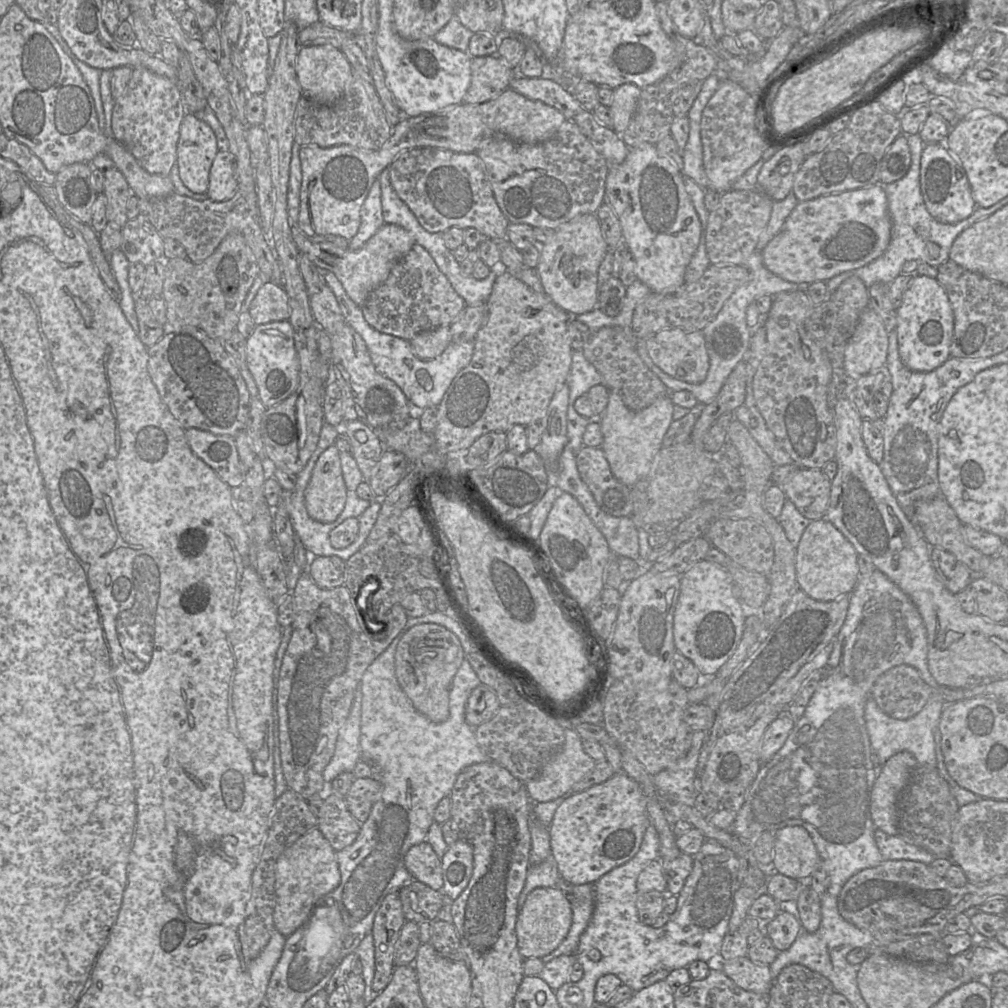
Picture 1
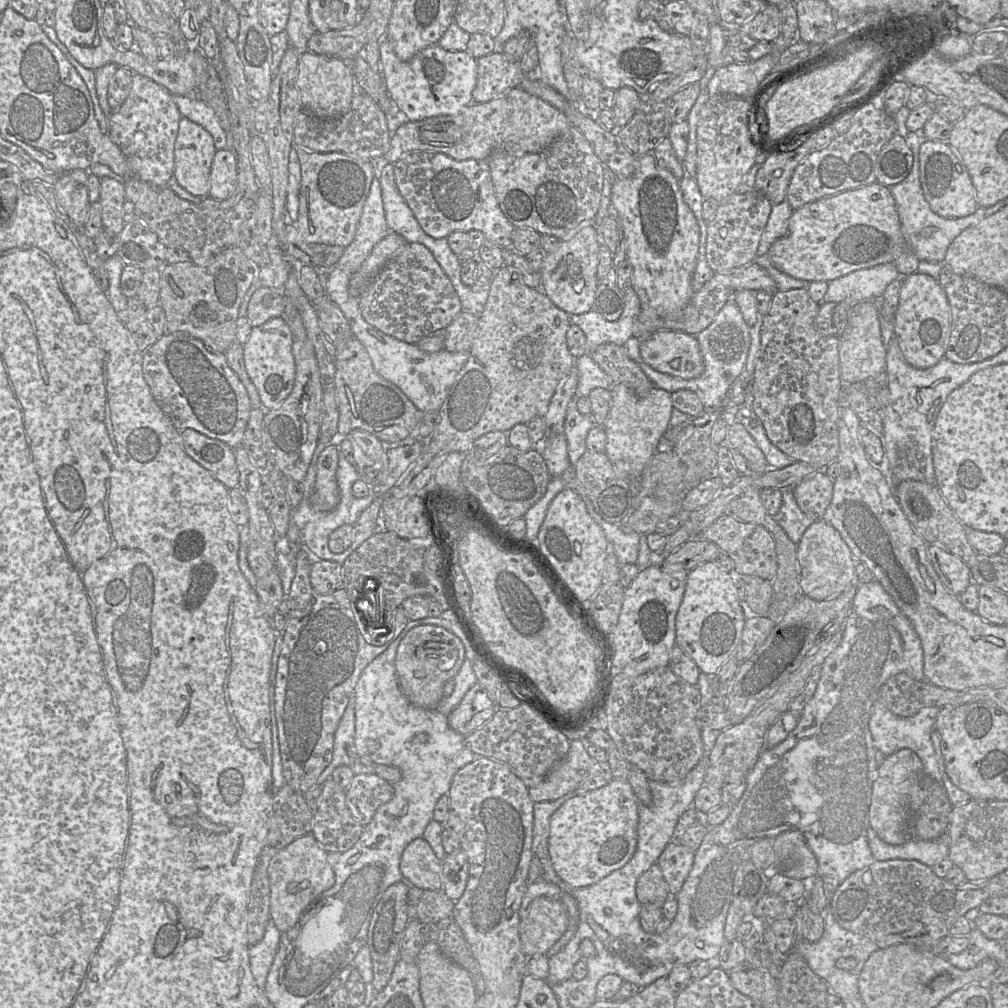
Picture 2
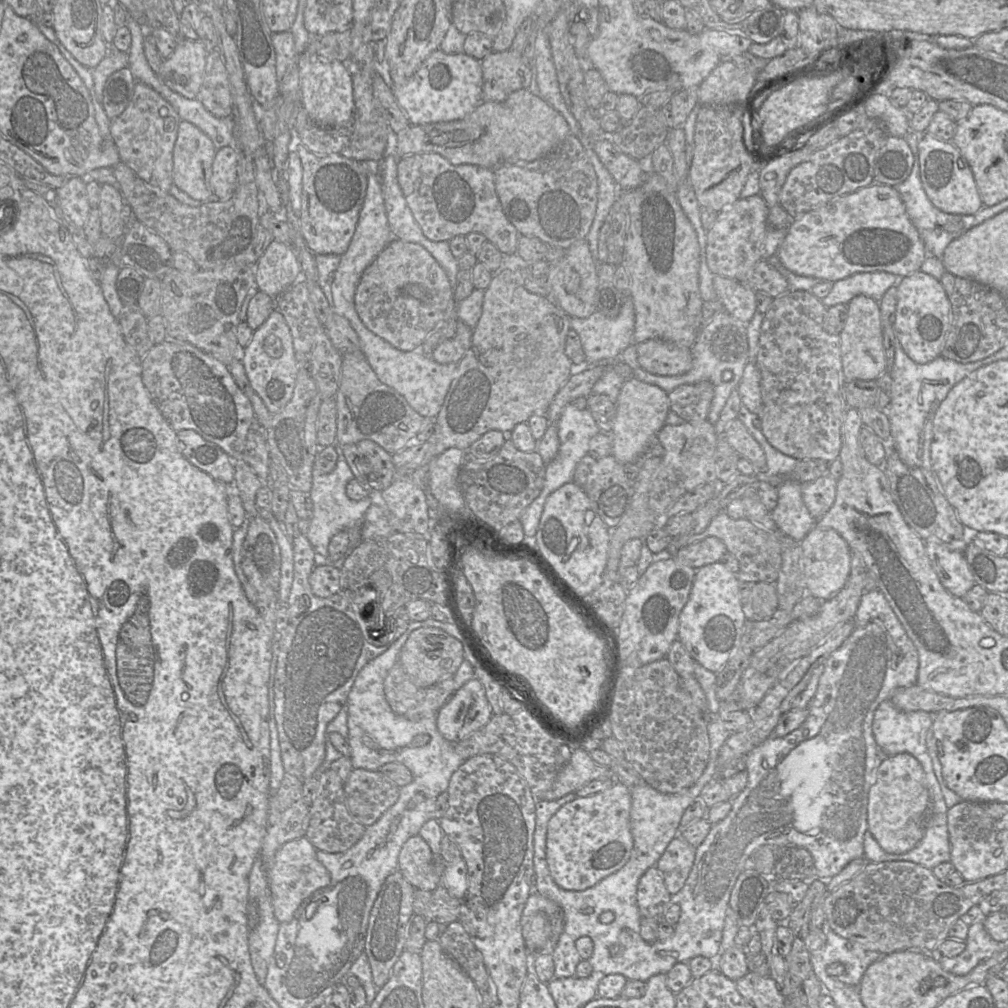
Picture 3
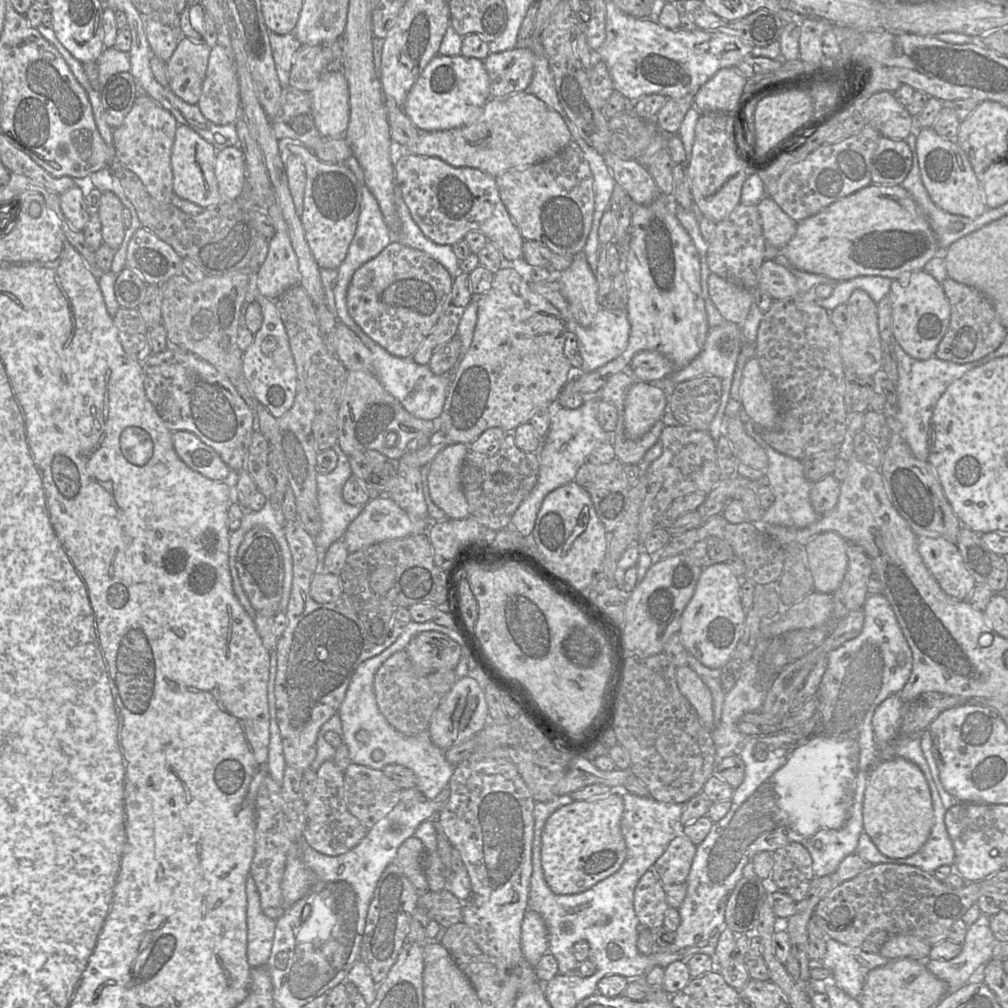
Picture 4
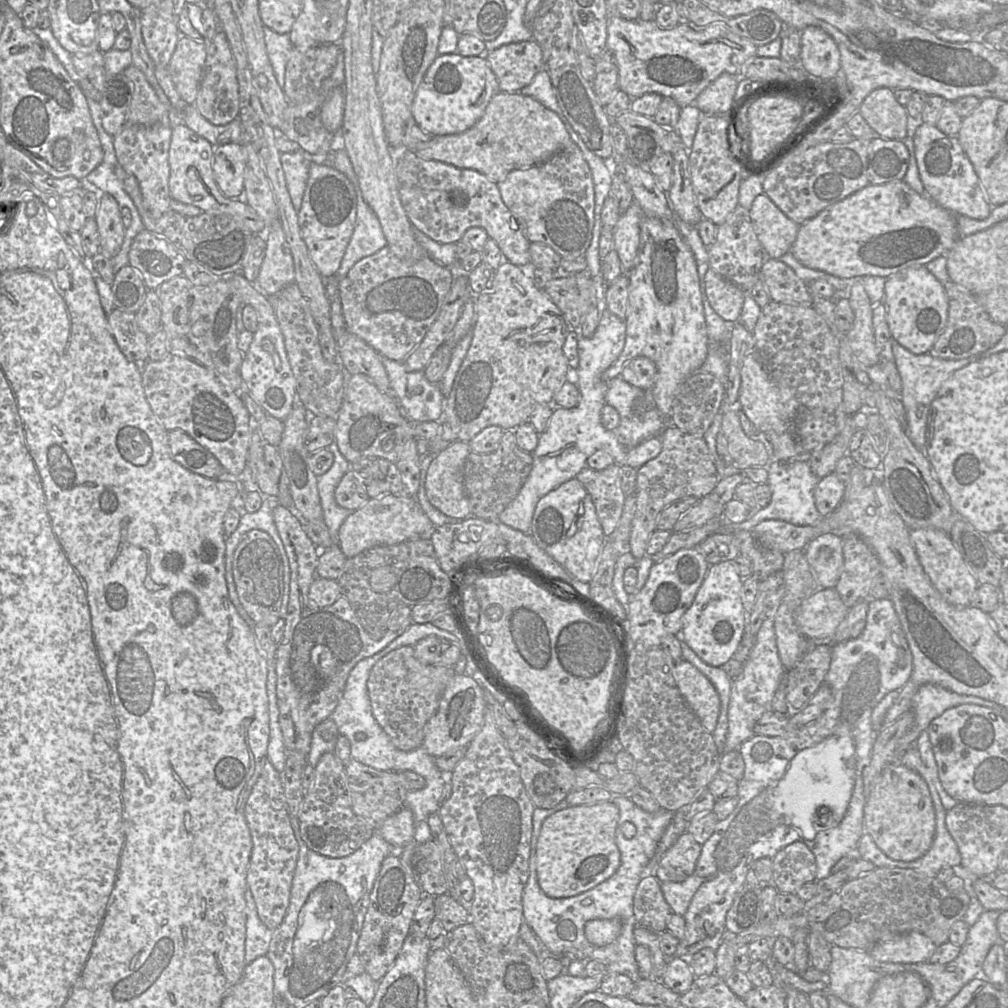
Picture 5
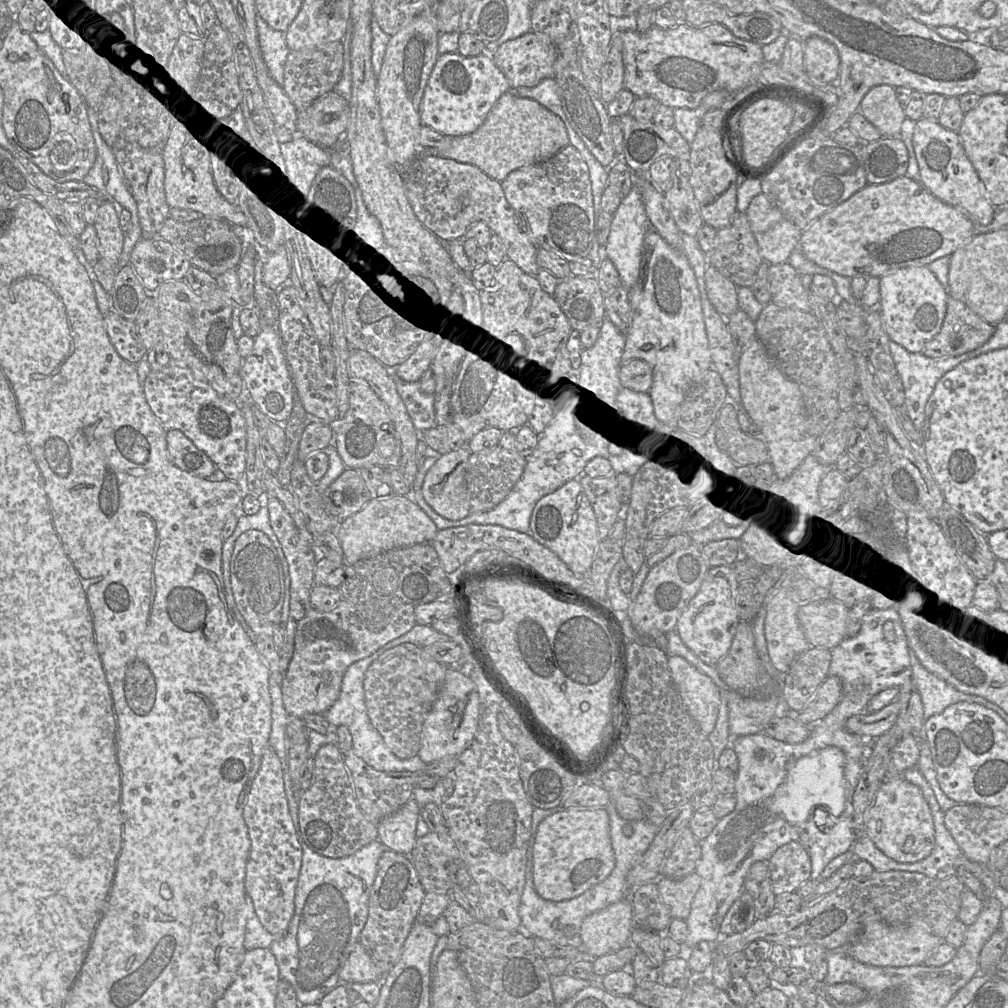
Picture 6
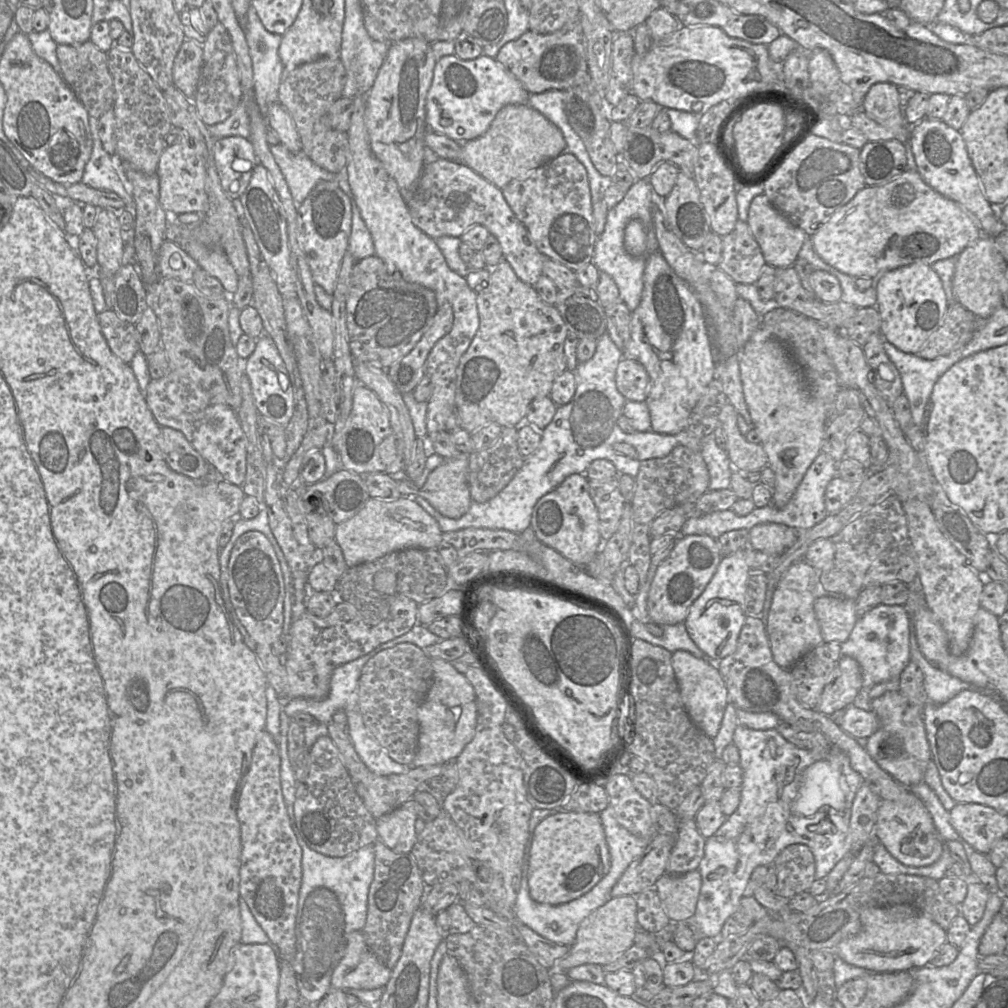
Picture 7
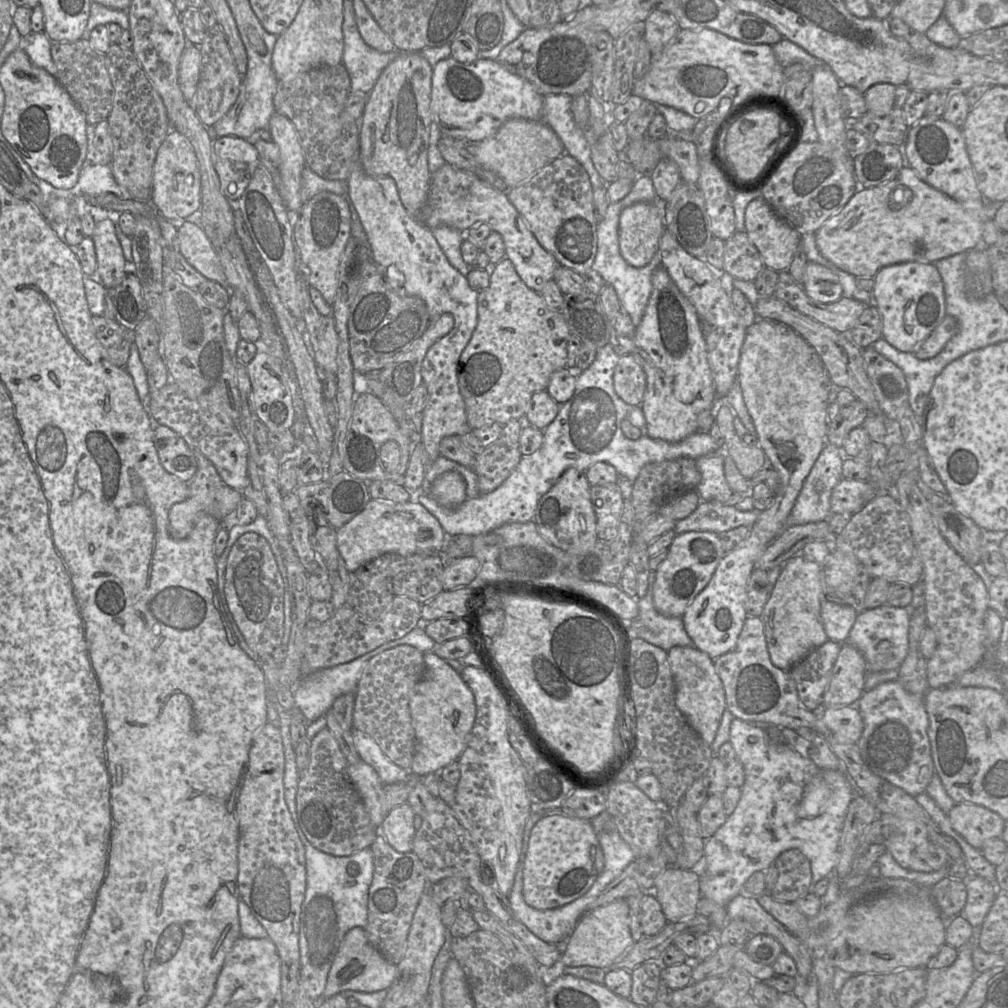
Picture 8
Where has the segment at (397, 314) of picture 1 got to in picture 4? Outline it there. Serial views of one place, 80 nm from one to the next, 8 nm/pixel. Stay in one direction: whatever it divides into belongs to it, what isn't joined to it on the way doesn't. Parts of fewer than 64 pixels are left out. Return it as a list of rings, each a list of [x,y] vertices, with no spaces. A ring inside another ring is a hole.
[[[392,240],[376,257],[358,268],[347,290],[347,308],[355,323],[390,354],[409,358],[436,325],[452,290],[454,278],[433,257],[416,248]]]

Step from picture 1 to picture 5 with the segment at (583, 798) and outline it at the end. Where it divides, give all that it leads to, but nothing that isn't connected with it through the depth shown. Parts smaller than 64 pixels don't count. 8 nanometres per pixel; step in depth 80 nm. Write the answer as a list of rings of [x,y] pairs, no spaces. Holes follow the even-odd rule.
[[[612,801],[569,806],[547,817],[536,845],[538,884],[550,898],[566,898],[592,889],[611,877],[620,865],[615,832],[619,808]]]

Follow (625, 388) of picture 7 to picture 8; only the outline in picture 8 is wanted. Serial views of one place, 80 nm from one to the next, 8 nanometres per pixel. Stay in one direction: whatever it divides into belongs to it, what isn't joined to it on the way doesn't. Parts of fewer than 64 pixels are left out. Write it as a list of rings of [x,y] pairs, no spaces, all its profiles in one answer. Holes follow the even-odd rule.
[[[633,355],[619,357],[613,374],[616,394],[630,406],[640,406],[646,390],[646,374]]]

